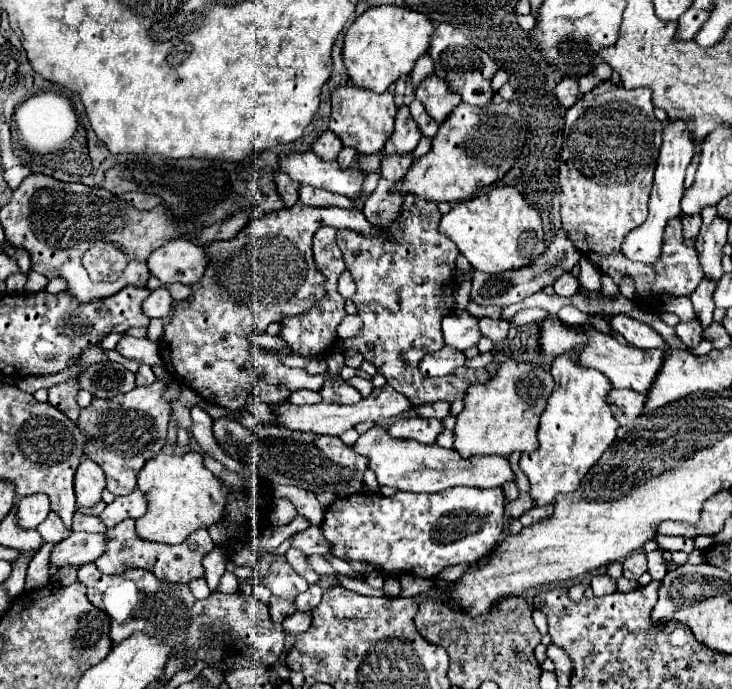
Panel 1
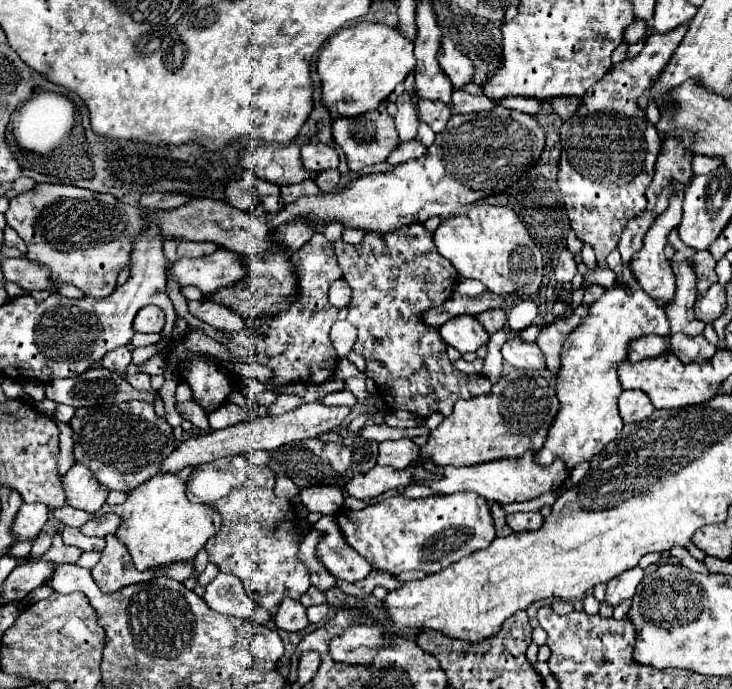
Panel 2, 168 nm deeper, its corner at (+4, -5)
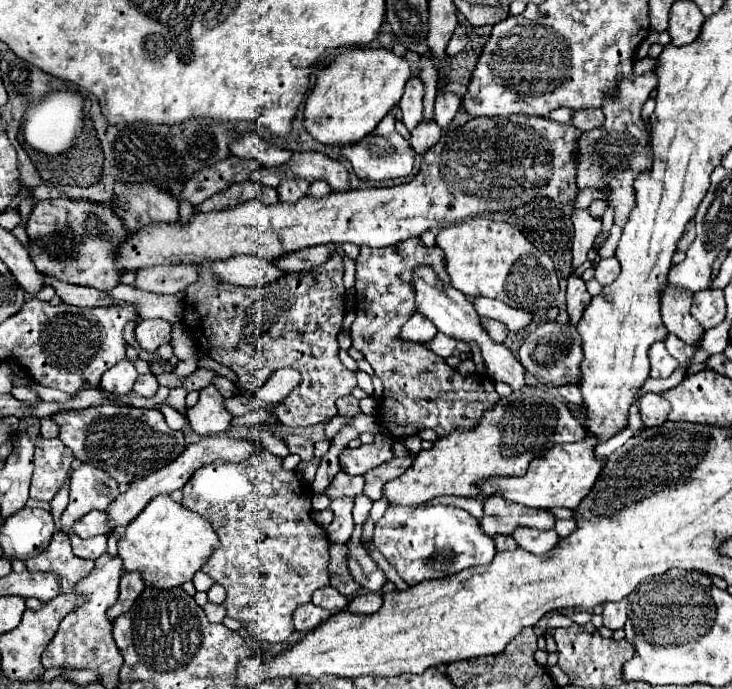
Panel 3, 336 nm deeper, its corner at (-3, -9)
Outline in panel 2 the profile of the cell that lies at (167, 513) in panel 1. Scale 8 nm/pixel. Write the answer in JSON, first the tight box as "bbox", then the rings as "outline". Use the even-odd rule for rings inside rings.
{"bbox":[49,472,220,570],"outline":[[[160,472],[156,478],[140,484],[136,490],[130,490],[124,504],[109,506],[104,504],[98,512],[87,513],[69,505],[62,508],[49,508],[51,515],[56,516],[65,526],[80,528],[88,520],[107,512],[120,514],[124,522],[116,536],[124,540],[134,566],[138,570],[148,570],[156,566],[164,566],[168,562],[192,560],[200,548],[204,548],[206,540],[220,530],[220,514],[214,506],[192,504],[186,498],[186,482],[174,472]]]}

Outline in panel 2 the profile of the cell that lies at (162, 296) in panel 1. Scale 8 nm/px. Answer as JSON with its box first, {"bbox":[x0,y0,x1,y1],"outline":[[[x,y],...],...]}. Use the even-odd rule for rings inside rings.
{"bbox":[134,306,164,332],"outline":[[[144,306],[134,318],[136,332],[160,332],[164,328],[164,310],[160,306]]]}

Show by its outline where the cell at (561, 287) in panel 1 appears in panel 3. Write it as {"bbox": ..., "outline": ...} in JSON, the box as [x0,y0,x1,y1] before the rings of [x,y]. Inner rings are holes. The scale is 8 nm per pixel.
{"bbox":[571,208,603,268],"outline":[[[575,208],[571,214],[571,220],[573,220],[573,230],[575,230],[573,268],[577,268],[587,260],[587,252],[593,248],[595,238],[601,234],[603,226],[601,226],[601,218],[593,216],[589,212],[589,208],[585,208],[585,210]]]}

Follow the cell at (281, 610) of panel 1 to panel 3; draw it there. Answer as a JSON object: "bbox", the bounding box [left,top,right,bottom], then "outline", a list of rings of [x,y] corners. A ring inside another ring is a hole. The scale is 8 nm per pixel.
{"bbox":[293,604,331,632],"outline":[[[303,604],[299,606],[299,610],[295,610],[293,614],[293,622],[295,622],[295,630],[301,632],[311,632],[315,626],[319,626],[321,622],[327,620],[327,616],[331,616],[331,612],[327,612],[325,608],[319,608],[315,604]]]}

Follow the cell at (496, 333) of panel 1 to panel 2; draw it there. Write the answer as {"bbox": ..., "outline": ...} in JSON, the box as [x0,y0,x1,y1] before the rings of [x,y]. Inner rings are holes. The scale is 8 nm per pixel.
{"bbox":[502,336,544,370],"outline":[[[512,336],[510,340],[504,342],[502,356],[514,368],[524,368],[524,370],[530,370],[530,362],[534,362],[534,364],[542,364],[544,362],[544,356],[542,356],[538,344],[526,344],[516,336]]]}

